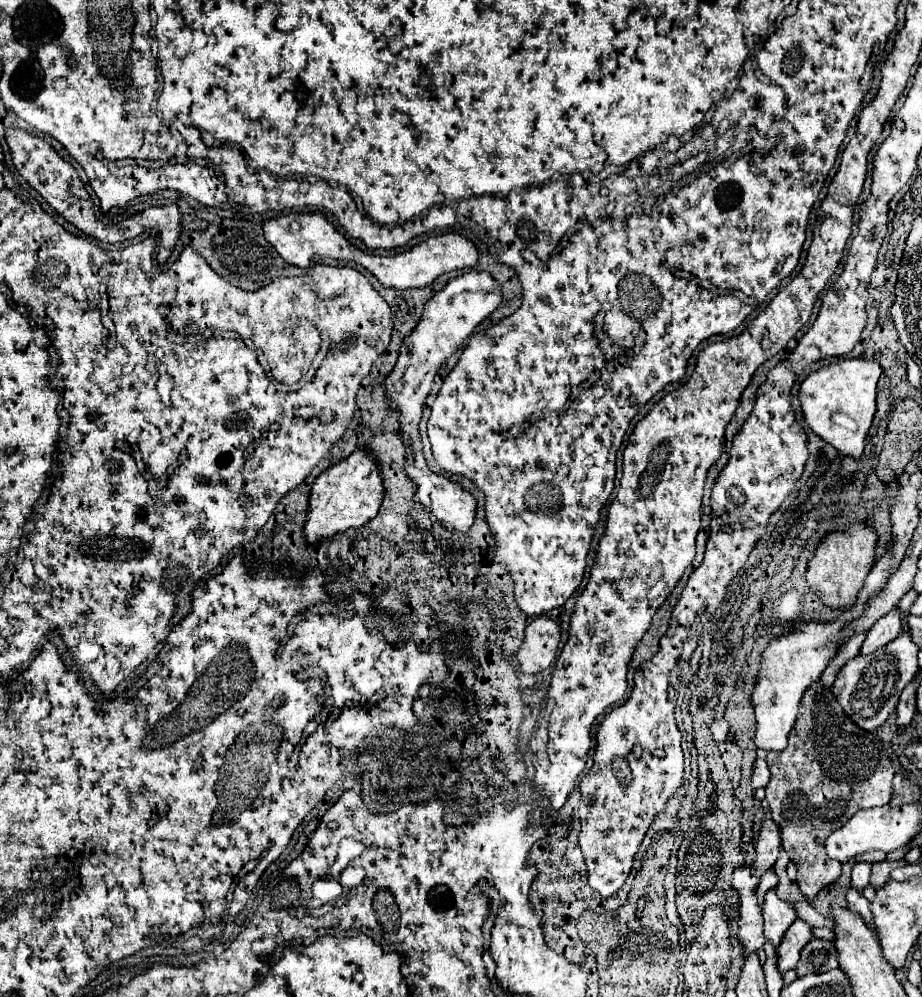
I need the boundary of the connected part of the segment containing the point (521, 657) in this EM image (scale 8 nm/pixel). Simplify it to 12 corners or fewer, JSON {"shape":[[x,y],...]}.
{"shape":[[534,618],[514,654],[520,672],[536,674],[556,658],[560,626]]}

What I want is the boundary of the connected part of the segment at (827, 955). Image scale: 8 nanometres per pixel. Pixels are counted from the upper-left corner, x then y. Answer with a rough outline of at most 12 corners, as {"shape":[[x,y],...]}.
{"shape":[[810,940],[796,966],[798,976],[838,968],[828,940]]}

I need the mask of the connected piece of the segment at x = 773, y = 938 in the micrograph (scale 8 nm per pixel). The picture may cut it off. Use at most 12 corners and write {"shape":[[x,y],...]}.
{"shape":[[772,888],[766,892],[762,916],[764,936],[776,948],[796,920],[790,904]]}

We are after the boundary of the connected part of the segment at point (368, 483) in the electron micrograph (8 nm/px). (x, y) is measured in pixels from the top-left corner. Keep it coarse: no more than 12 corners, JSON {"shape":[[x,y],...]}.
{"shape":[[366,450],[324,470],[310,492],[310,546],[366,526],[380,468]]}

